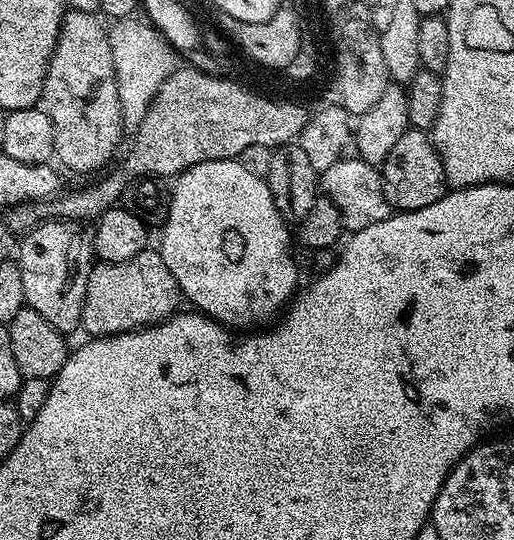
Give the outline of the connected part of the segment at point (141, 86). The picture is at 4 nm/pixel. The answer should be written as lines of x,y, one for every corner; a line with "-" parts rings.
137,17
114,20
108,32
112,63
115,65
116,87
119,89
122,126
133,131
142,123
163,81
176,70
179,59
165,36
146,20
139,21

